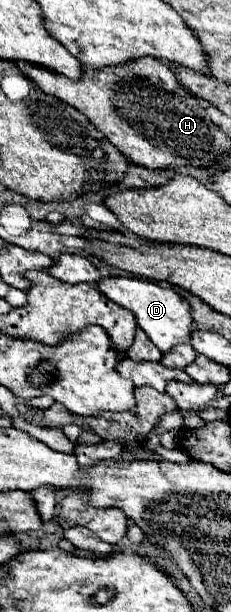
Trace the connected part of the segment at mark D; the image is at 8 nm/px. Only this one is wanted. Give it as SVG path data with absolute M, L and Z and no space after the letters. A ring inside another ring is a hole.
M104 277L102 281L96 281L94 285L110 301L130 309L136 317L136 325L150 337L150 341L160 351L166 353L178 343L190 343L190 333L194 329L190 305L172 287L160 287L158 283L152 283L140 277Z

